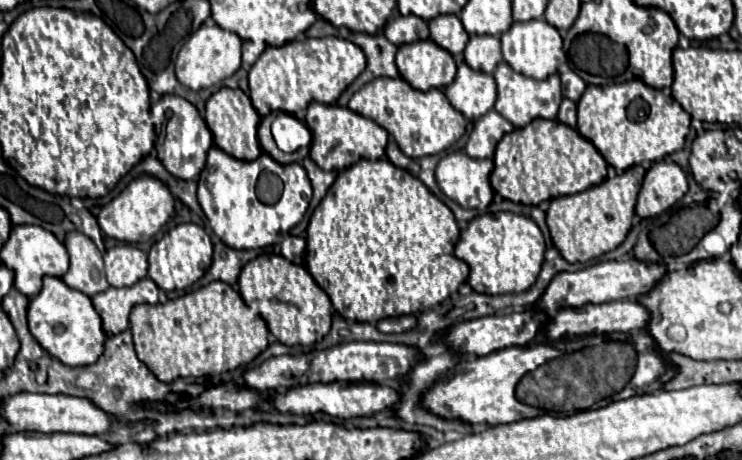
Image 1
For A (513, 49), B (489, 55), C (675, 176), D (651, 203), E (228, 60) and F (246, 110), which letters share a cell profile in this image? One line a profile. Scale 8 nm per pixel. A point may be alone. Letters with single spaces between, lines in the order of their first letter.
A
B
C D
E
F

